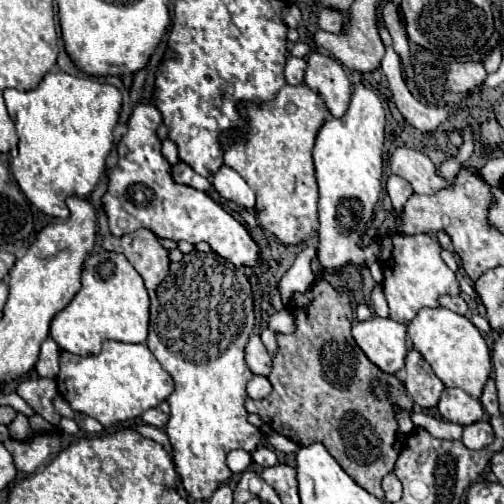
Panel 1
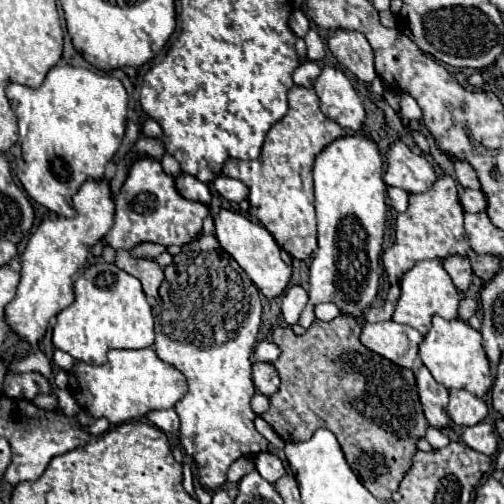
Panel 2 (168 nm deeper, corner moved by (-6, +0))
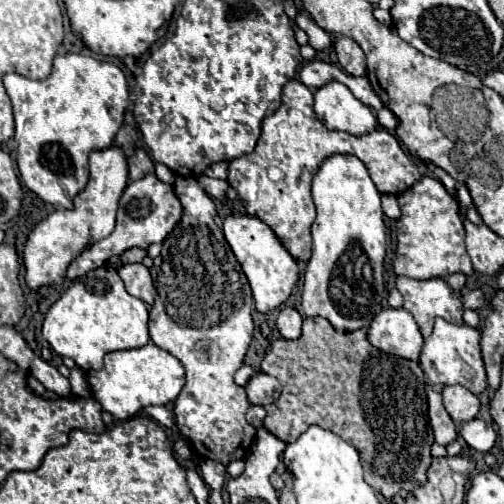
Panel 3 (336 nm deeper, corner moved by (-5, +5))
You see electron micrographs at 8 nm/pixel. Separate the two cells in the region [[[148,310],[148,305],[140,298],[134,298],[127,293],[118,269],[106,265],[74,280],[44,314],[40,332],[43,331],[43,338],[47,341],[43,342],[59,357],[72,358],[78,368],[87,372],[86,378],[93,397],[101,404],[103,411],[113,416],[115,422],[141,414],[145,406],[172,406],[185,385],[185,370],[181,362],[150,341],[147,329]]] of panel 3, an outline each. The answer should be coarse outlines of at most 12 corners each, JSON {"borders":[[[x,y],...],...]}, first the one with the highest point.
{"borders":[[[118,269],[74,280],[43,342],[83,371],[150,342],[148,305]],[[150,341],[109,352],[86,378],[115,422],[172,406],[185,385]]]}

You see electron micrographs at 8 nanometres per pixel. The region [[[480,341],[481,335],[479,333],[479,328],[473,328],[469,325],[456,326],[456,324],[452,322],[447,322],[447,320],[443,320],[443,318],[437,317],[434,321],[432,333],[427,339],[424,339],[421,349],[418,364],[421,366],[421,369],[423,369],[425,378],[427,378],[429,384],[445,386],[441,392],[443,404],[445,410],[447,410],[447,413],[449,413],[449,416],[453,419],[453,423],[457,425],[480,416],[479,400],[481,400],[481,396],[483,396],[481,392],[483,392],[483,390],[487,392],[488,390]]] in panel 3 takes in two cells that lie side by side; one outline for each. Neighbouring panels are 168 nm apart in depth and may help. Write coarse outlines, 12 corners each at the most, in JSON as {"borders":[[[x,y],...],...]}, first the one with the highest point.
{"borders":[[[437,317],[418,360],[427,382],[488,385],[479,328]],[[461,385],[441,392],[457,425],[480,416],[481,396]]]}

